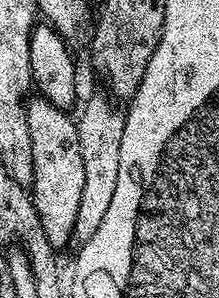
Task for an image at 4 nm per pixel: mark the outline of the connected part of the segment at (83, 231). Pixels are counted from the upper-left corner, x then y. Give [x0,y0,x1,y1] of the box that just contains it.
[73,96,125,243]

